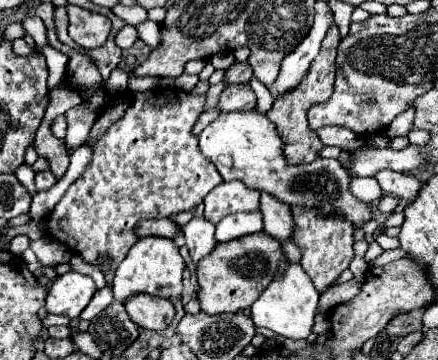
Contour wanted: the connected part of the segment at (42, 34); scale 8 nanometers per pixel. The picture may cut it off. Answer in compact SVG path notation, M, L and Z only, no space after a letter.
M33 16L33 18L25 18L25 20L23 20L23 26L25 26L27 34L33 36L37 48L43 48L43 46L49 44L49 40L47 40L47 32L45 32L45 24L43 24L41 18L37 18L37 16Z

